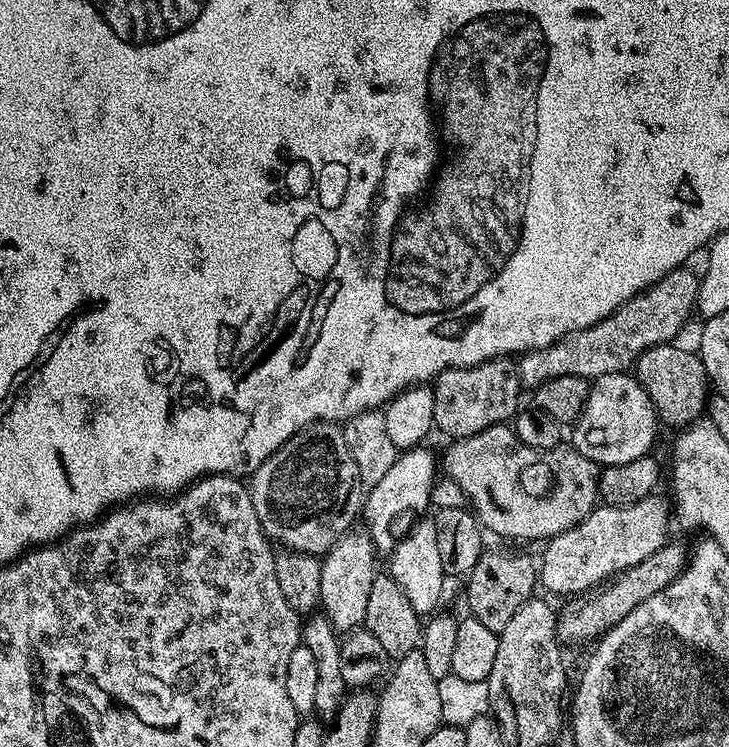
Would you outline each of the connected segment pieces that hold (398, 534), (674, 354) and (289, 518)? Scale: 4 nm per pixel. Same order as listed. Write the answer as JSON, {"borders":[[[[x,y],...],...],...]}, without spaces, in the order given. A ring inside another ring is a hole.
{"borders":[[[[427,447],[410,448],[401,451],[396,457],[394,466],[367,493],[366,503],[362,508],[362,520],[365,520],[368,537],[376,547],[377,553],[388,554],[396,543],[411,530],[412,525],[429,511],[432,490],[438,479],[438,460],[427,452]]],[[[679,343],[656,344],[646,350],[635,362],[636,381],[646,390],[650,402],[656,407],[657,417],[672,430],[683,430],[705,415],[710,385],[708,375],[695,351],[679,348]]],[[[317,422],[295,432],[250,477],[254,514],[258,514],[258,522],[269,541],[284,550],[305,552],[318,557],[329,552],[343,538],[344,533],[355,525],[352,523],[358,520],[358,513],[362,508],[359,484],[360,475],[354,466],[354,458],[350,458],[343,427],[336,422]]]]}

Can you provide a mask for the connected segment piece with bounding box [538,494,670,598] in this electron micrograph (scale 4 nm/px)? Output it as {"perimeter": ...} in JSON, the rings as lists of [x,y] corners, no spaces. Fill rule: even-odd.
{"perimeter":[[[660,494],[647,496],[630,506],[596,507],[581,524],[551,537],[543,545],[544,557],[538,560],[539,587],[568,598],[611,581],[630,566],[638,566],[642,558],[650,558],[654,550],[666,543],[668,520],[670,524],[670,504]]]}

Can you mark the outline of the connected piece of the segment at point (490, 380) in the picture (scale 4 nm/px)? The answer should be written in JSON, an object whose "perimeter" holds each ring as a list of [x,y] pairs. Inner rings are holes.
{"perimeter":[[[511,359],[487,360],[469,368],[448,368],[439,372],[432,388],[434,425],[448,438],[461,440],[495,424],[508,424],[521,407],[520,392],[520,375]]]}

